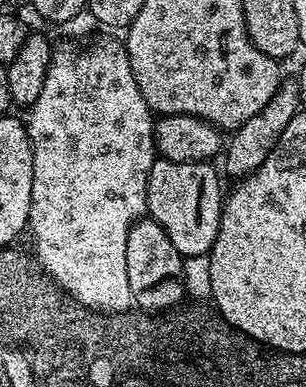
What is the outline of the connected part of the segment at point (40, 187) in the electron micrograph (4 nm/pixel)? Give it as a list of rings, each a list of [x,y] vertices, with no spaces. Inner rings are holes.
[[[94,40],[83,48],[74,44],[62,44],[53,49],[50,54],[48,74],[44,78],[44,90],[40,90],[40,98],[28,110],[28,131],[32,146],[32,202],[30,203],[30,218],[28,221],[29,235],[34,235],[34,252],[41,271],[65,295],[78,301],[83,309],[96,312],[125,312],[131,307],[132,297],[128,286],[128,232],[130,227],[146,212],[146,187],[148,174],[156,159],[154,146],[155,113],[150,111],[148,102],[144,102],[142,88],[136,86],[136,78],[132,74],[130,59],[126,53],[123,41]]]

